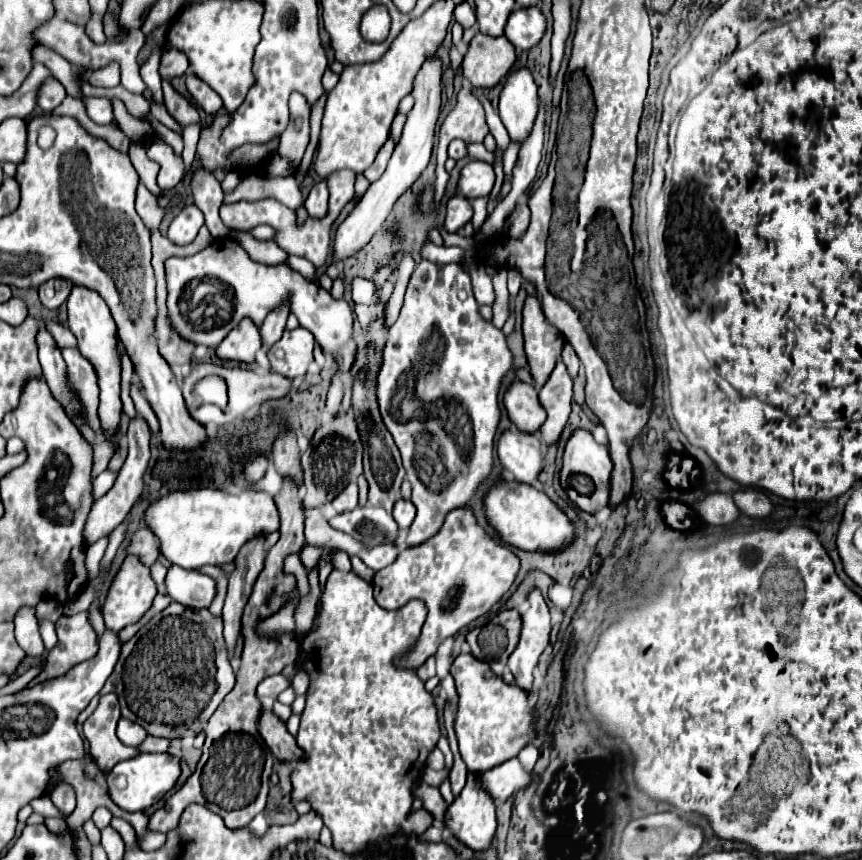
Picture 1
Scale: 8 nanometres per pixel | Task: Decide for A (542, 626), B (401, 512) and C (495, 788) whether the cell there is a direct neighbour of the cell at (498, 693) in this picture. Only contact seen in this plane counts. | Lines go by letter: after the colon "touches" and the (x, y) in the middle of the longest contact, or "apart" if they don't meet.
A: touches (522, 689)
B: apart
C: touches (496, 765)

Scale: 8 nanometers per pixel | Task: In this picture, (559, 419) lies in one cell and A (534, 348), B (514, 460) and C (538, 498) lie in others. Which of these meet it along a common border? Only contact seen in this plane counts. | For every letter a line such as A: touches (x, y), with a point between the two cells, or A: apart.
A: touches (550, 373)
B: touches (540, 439)
C: apart

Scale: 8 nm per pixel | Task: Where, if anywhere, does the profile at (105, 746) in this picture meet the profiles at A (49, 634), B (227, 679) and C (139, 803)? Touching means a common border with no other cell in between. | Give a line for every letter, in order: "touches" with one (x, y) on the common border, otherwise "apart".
A: apart
B: touches (117, 698)
C: touches (121, 761)

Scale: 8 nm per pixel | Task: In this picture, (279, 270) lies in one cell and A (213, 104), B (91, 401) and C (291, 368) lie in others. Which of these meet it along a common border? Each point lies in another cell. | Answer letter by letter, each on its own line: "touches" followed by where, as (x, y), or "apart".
A: apart
B: apart
C: touches (311, 333)

